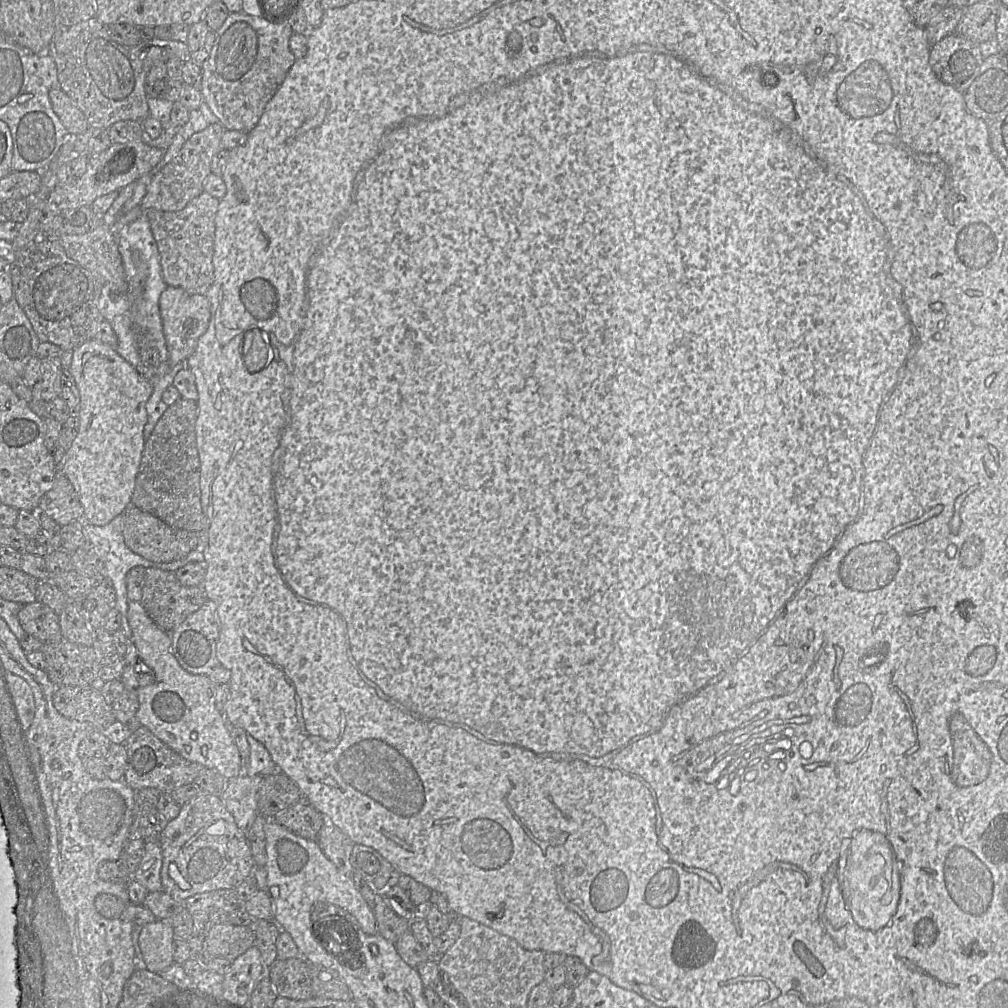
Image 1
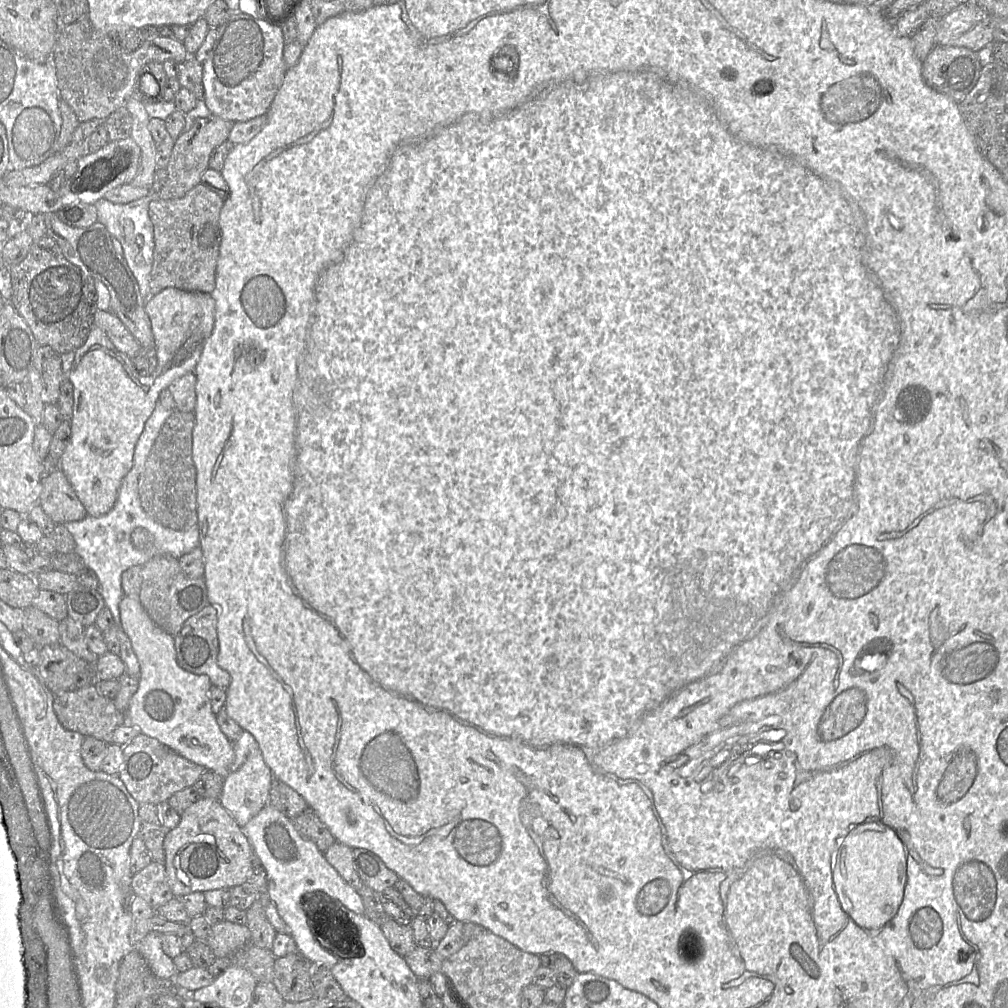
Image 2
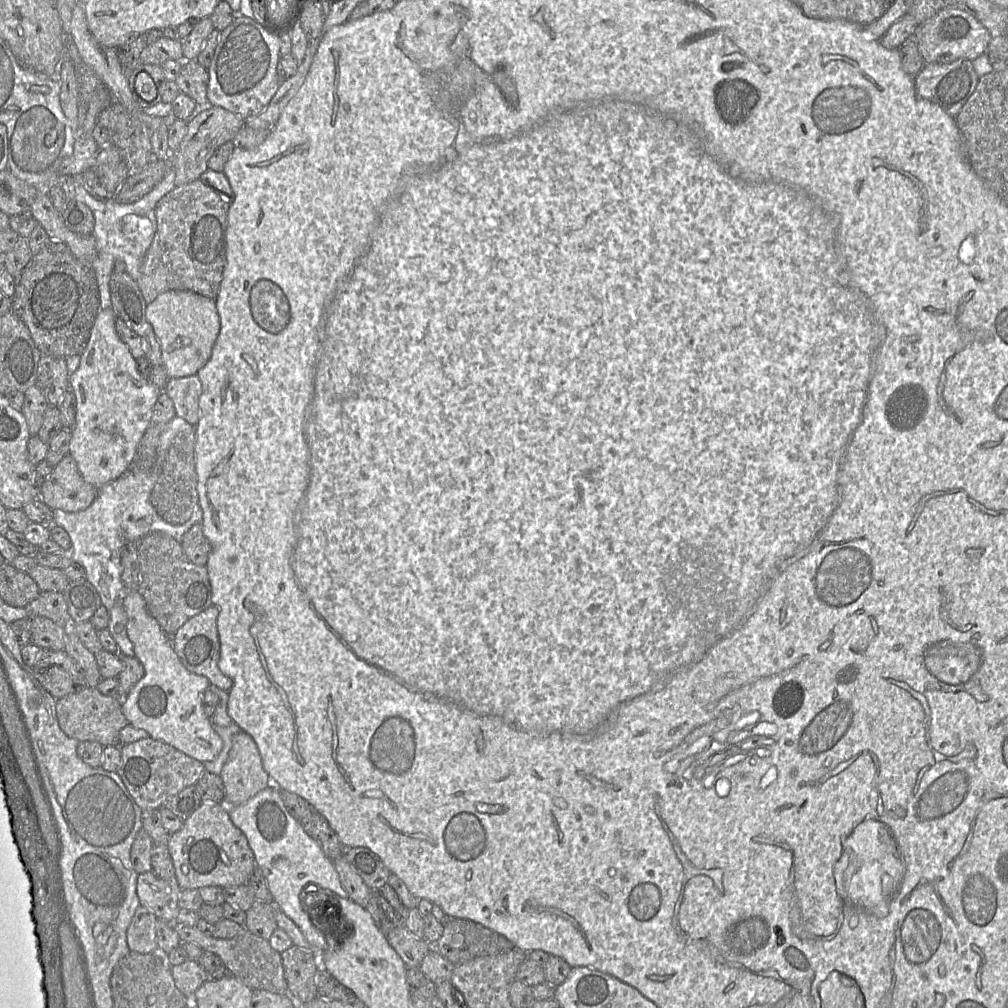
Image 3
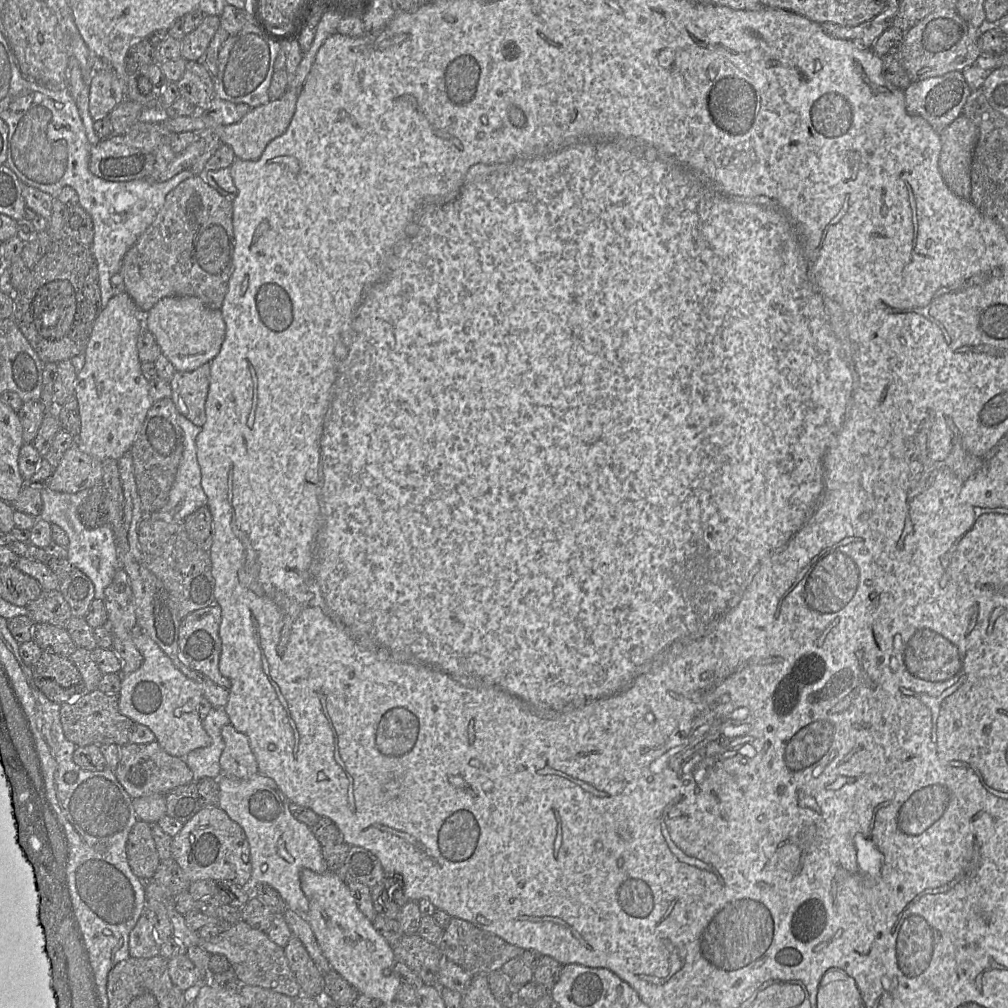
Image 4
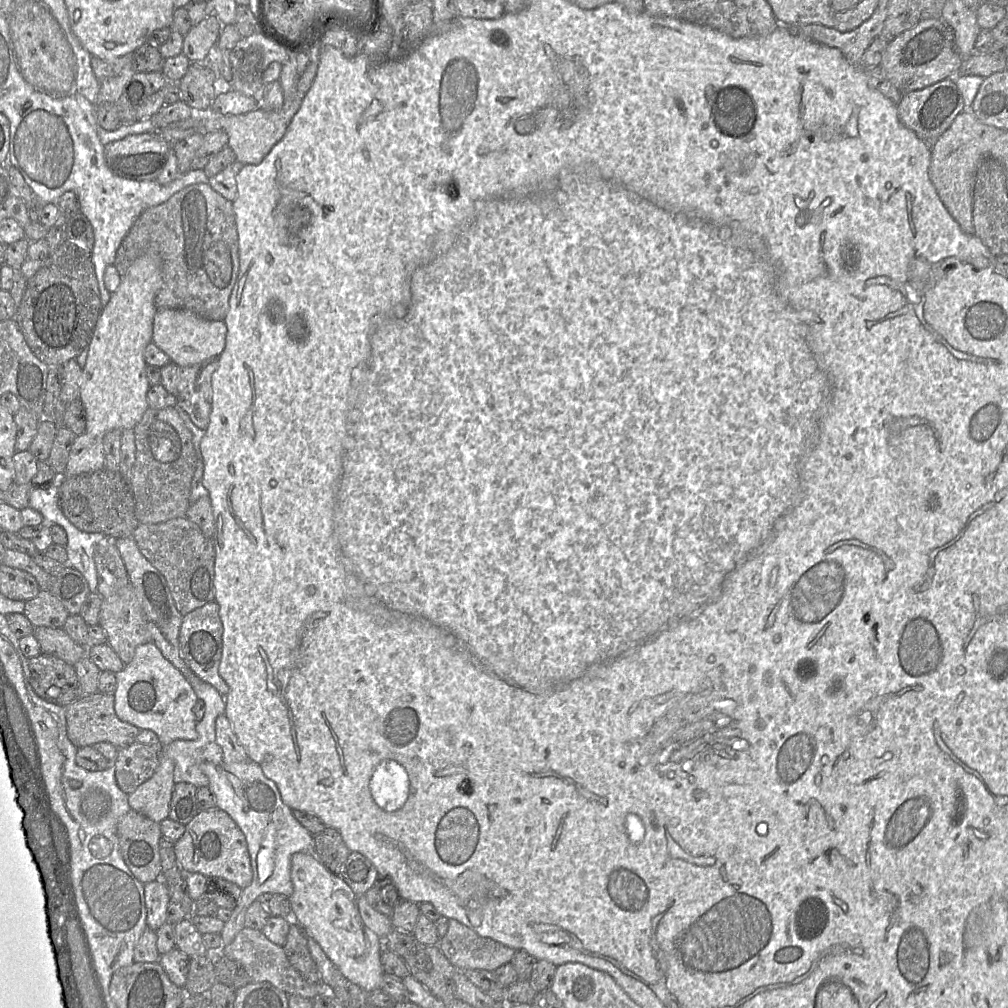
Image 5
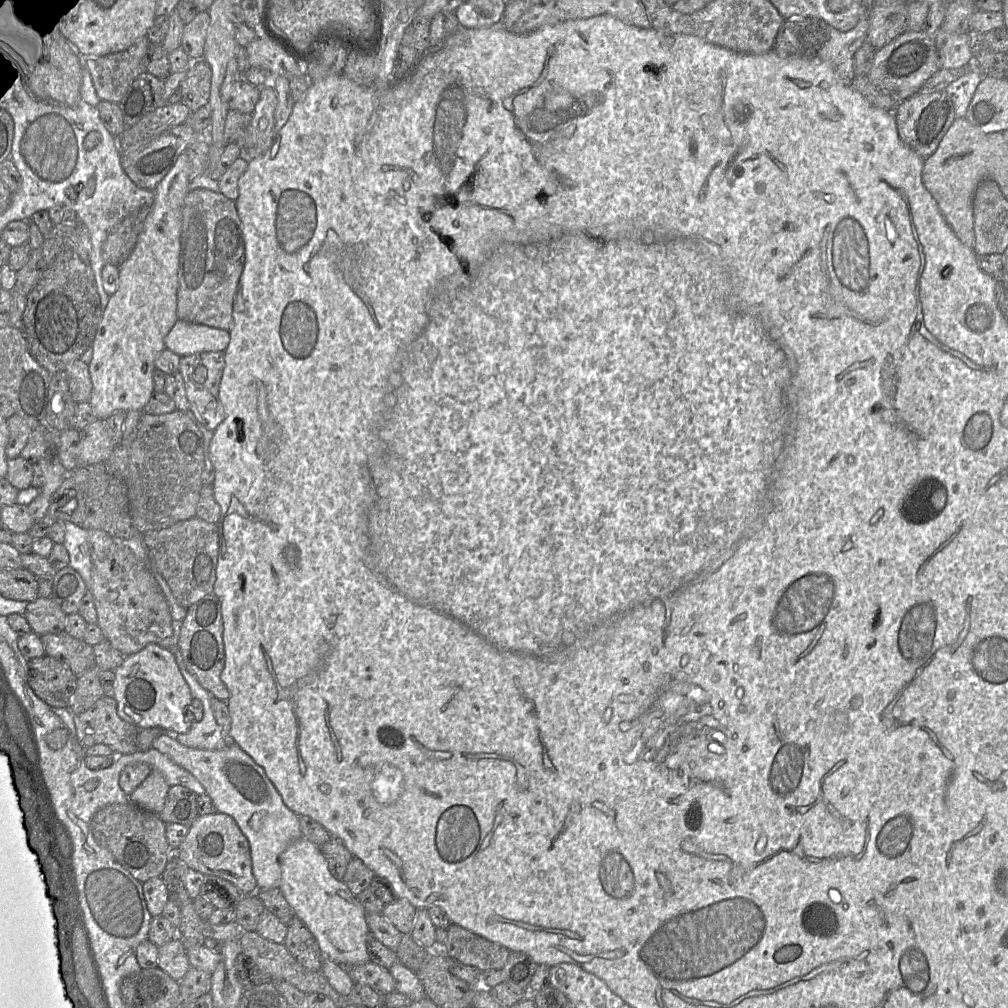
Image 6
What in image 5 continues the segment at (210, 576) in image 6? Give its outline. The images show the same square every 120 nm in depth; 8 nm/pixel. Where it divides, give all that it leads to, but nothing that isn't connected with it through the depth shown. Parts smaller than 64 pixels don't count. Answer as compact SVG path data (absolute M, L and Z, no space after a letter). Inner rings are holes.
M177 517L158 524L141 524L133 538L143 556L165 577L178 611L184 616L215 600L213 538L203 534L187 517Z

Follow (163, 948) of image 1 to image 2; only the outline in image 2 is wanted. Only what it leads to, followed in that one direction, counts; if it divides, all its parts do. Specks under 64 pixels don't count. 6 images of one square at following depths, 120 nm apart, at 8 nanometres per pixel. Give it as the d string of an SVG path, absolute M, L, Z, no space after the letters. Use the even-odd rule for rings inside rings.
M150 931L134 948L144 957L151 971L157 977L174 979L179 972L173 959L162 949L161 934L166 933Z

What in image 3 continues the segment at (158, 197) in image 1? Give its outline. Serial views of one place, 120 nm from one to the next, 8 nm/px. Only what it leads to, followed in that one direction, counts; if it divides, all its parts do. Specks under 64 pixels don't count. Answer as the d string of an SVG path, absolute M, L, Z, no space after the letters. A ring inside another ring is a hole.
M221 107L201 108L202 112L186 121L187 133L179 148L171 152L170 158L172 158L172 169L175 171L176 187L198 180L208 169L208 160L214 152L226 142L233 141L237 132L244 126L244 120L241 117Z

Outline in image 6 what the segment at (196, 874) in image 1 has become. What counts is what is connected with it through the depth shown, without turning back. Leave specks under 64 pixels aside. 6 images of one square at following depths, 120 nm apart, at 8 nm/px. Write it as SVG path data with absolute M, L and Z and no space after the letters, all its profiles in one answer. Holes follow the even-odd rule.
M216 812L199 815L190 825L186 838L175 852L188 867L206 876L215 876L233 883L243 895L253 895L258 890L252 872L248 839L228 814Z

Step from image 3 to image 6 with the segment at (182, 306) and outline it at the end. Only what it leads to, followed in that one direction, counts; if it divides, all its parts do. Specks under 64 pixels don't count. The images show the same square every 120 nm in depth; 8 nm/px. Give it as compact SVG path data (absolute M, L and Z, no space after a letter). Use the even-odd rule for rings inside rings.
M180 319L164 339L166 348L181 357L201 352L224 352L229 341L230 332L228 330Z

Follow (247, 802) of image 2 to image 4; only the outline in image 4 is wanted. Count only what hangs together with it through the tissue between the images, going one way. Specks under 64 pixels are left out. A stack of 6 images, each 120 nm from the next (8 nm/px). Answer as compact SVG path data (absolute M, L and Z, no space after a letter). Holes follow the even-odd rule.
M230 723L222 728L225 748L220 757L222 775L247 780L259 774L256 757L248 737Z

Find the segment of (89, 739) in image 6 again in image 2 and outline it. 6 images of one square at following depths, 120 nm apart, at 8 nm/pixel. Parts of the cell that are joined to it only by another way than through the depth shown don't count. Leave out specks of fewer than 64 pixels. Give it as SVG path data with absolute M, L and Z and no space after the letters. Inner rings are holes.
M97 684L55 695L54 711L66 729L79 732L85 737L95 737L108 744L112 743L113 732L127 722L126 714L116 708L114 699L109 699L98 691Z

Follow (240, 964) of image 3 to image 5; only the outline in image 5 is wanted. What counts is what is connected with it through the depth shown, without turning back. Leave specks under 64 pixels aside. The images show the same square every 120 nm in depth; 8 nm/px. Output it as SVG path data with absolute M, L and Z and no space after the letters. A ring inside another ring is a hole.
M244 927L233 941L219 951L221 955L239 962L250 977L251 982L267 982L287 995L296 994L313 1000L325 990L322 984L305 981L288 961L283 947L272 943L261 930Z

